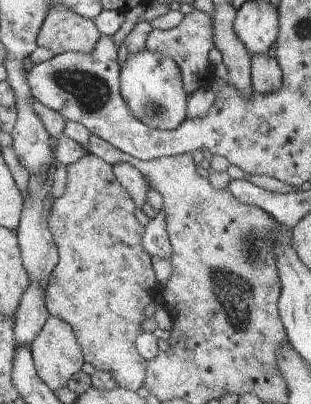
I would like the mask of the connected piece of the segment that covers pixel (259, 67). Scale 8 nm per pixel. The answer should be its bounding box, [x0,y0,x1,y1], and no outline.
[250,53,282,94]

